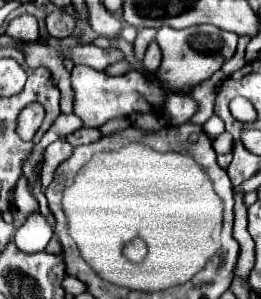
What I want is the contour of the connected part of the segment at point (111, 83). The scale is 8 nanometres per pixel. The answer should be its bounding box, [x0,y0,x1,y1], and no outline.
[72,64,166,128]

